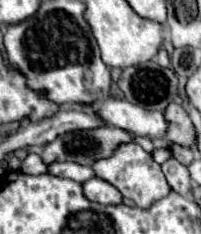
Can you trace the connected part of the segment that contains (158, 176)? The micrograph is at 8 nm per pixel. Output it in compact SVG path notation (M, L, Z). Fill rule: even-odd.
M129 142L129 144L119 144L109 158L101 158L101 160L95 160L93 166L95 170L95 176L97 178L103 178L107 180L109 184L113 184L125 198L133 200L135 206L139 208L149 208L153 202L165 198L171 188L161 172L161 166L153 160L153 156L149 152L145 152L139 144L135 142Z

